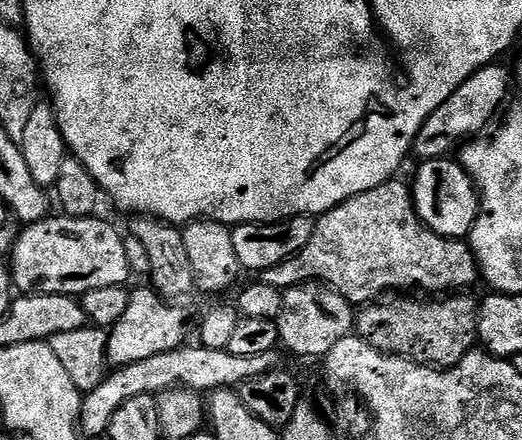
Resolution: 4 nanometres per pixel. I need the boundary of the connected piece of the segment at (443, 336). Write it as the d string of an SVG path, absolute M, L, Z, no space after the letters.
M470 294L391 297L386 301L376 301L358 312L358 334L386 355L403 355L415 363L432 367L452 367L461 361L461 357L476 350L479 338L479 303L467 295Z

